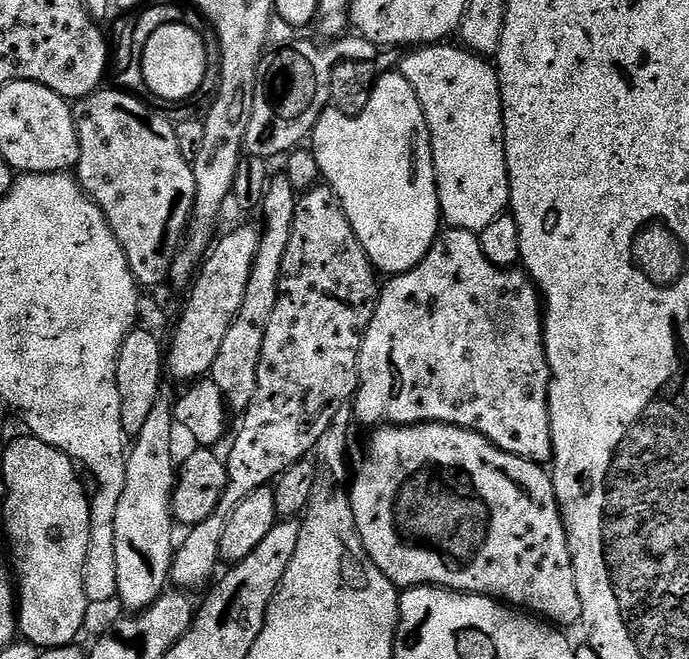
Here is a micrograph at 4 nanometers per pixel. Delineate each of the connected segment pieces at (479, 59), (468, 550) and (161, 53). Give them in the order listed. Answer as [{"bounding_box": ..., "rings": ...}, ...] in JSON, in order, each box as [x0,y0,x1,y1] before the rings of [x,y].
[{"bounding_box":[398,42,510,233],"rings":[[[441,42],[435,46],[420,46],[398,65],[400,75],[414,86],[422,114],[428,123],[428,133],[432,139],[432,157],[436,189],[443,223],[449,228],[461,228],[479,233],[494,222],[494,218],[509,211],[510,182],[506,166],[506,146],[504,145],[504,111],[500,97],[500,83],[496,69],[483,56],[468,51],[463,46],[451,48],[451,43]]]},{"bounding_box":[350,424,582,626],"rings":[[[402,424],[399,426],[380,426],[375,429],[372,441],[368,444],[368,453],[364,456],[364,465],[356,472],[356,481],[350,487],[350,499],[354,510],[356,533],[360,536],[366,554],[390,578],[397,589],[450,588],[453,592],[483,594],[501,601],[517,610],[535,614],[556,626],[564,624],[579,625],[582,620],[582,602],[578,598],[576,575],[572,565],[572,551],[568,548],[568,531],[564,528],[564,519],[560,516],[560,504],[556,501],[556,491],[552,477],[541,465],[521,456],[510,454],[494,446],[482,434],[471,432],[469,428],[459,428],[453,424]]]},{"bounding_box":[140,22,208,100],"rings":[[[187,22],[167,24],[162,26],[162,30],[154,30],[154,34],[150,34],[140,68],[153,97],[156,95],[160,100],[188,100],[203,86],[208,76],[208,48],[200,35]]]}]

